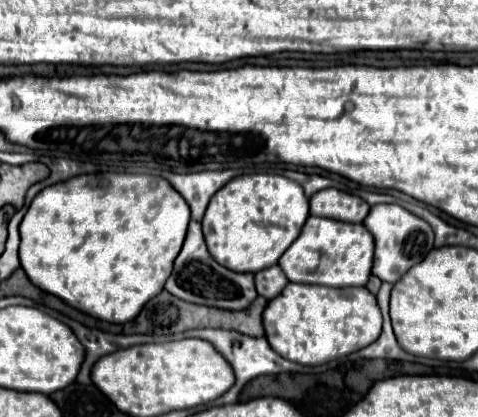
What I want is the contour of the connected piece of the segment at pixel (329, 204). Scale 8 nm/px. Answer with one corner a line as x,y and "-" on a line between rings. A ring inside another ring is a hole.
323,189
309,199
311,215
339,219
345,223
361,223
369,213
369,203
357,195
339,191
339,189

